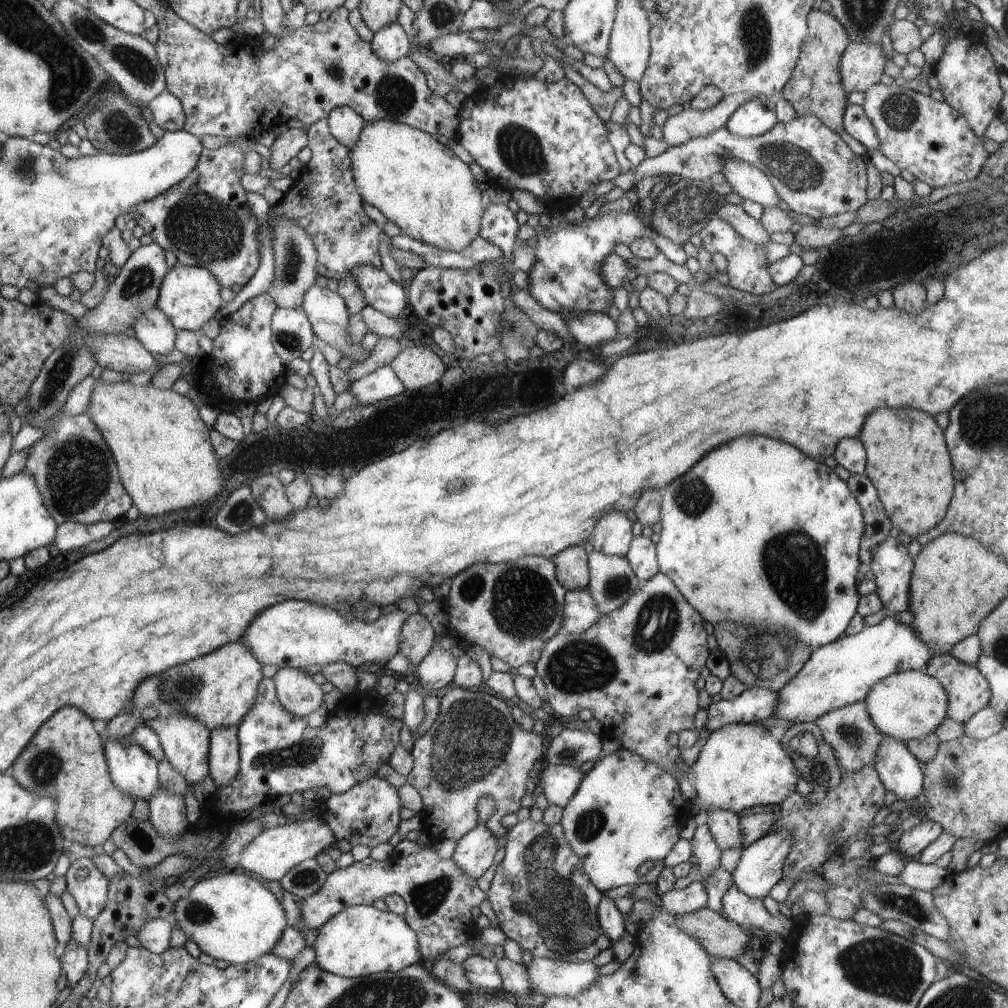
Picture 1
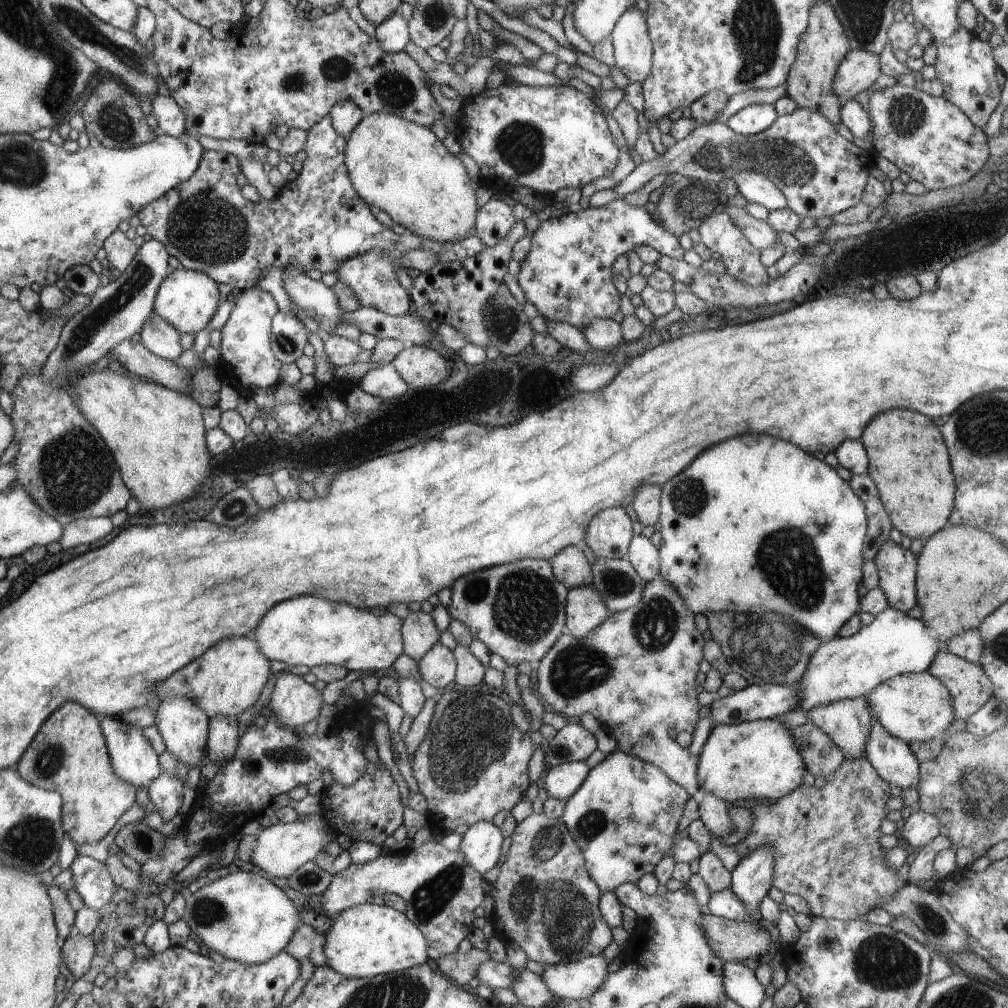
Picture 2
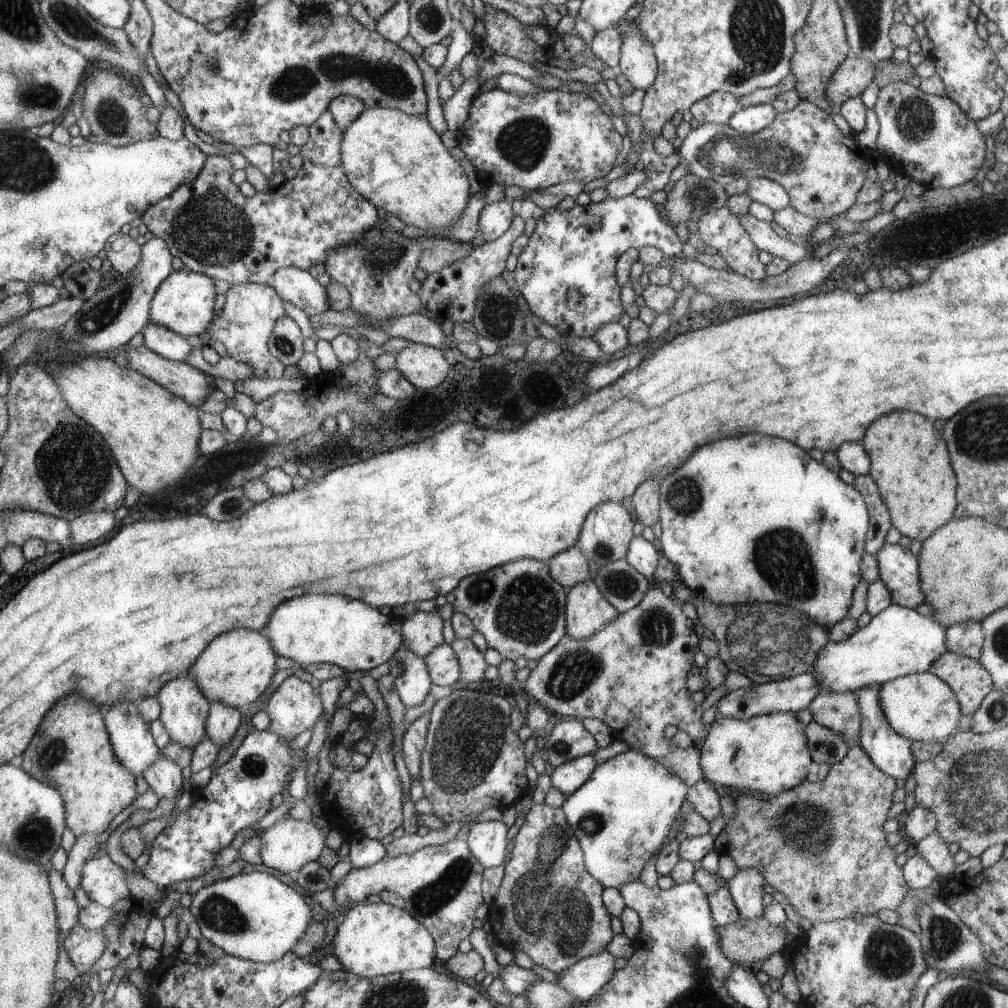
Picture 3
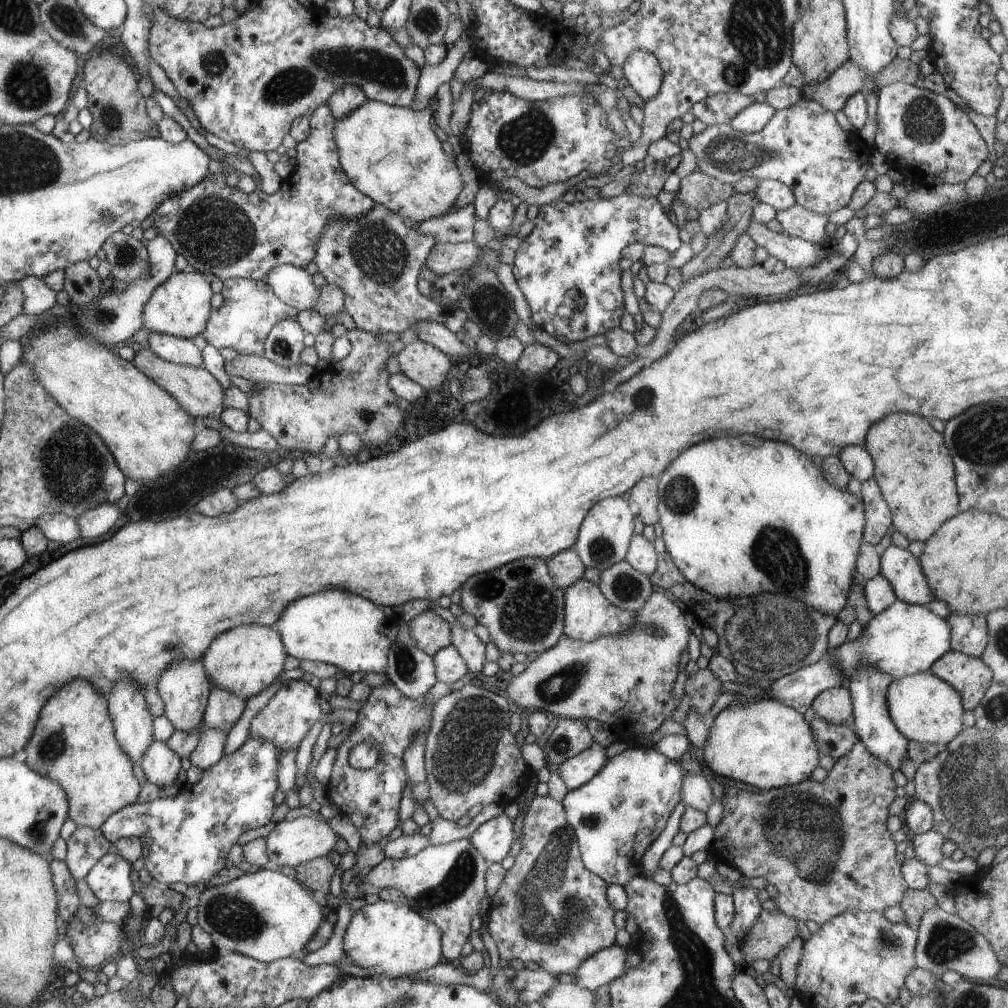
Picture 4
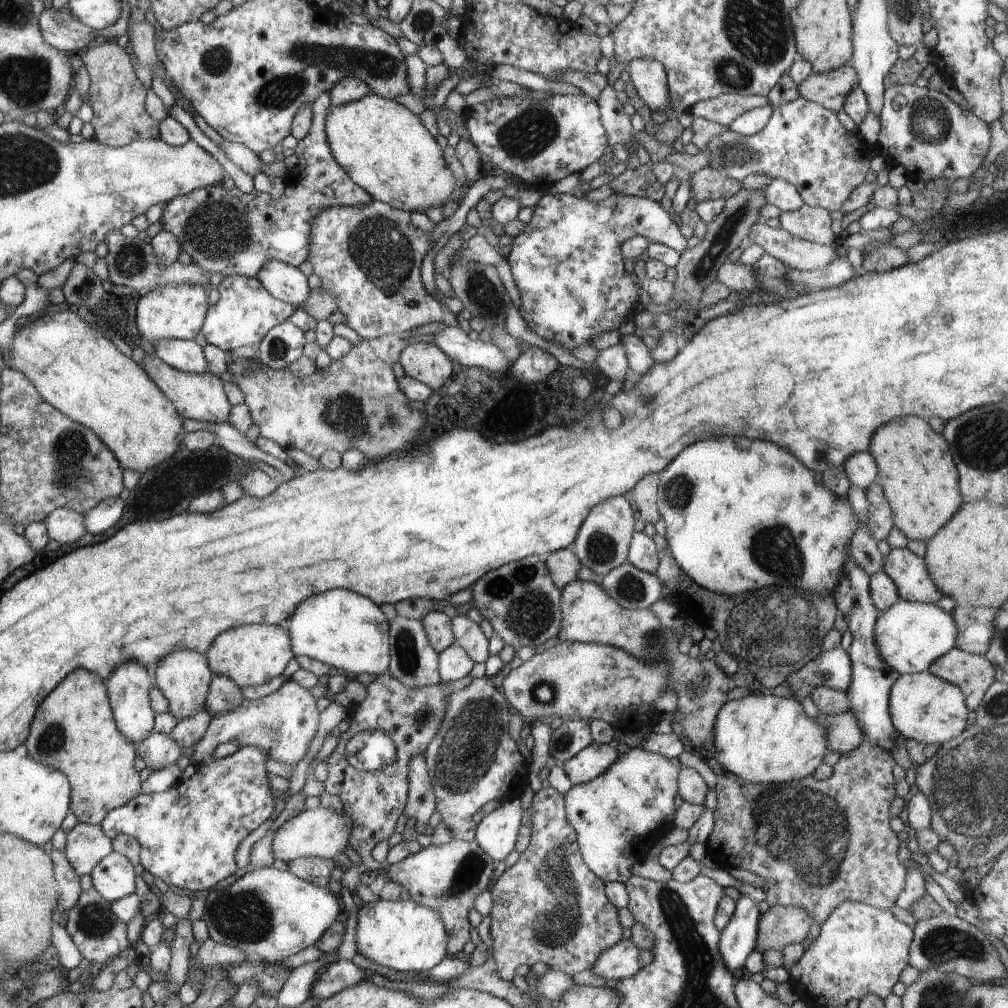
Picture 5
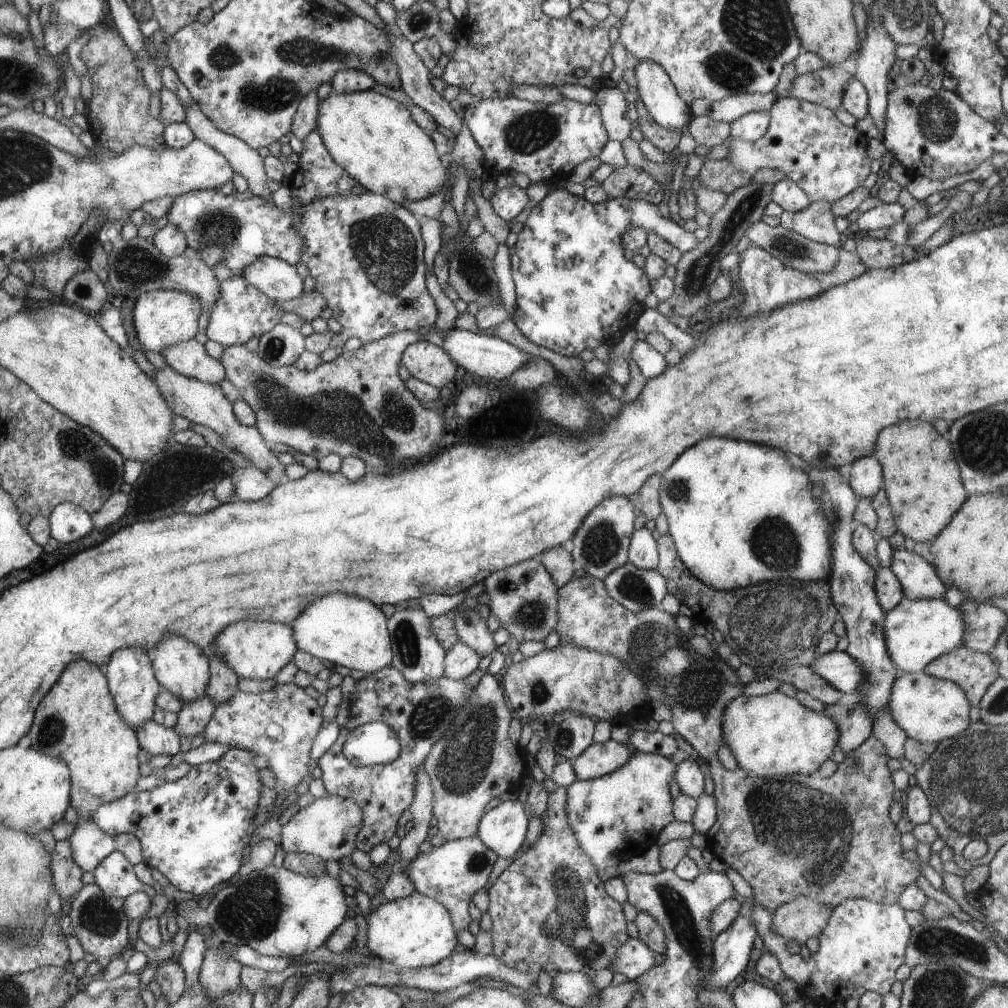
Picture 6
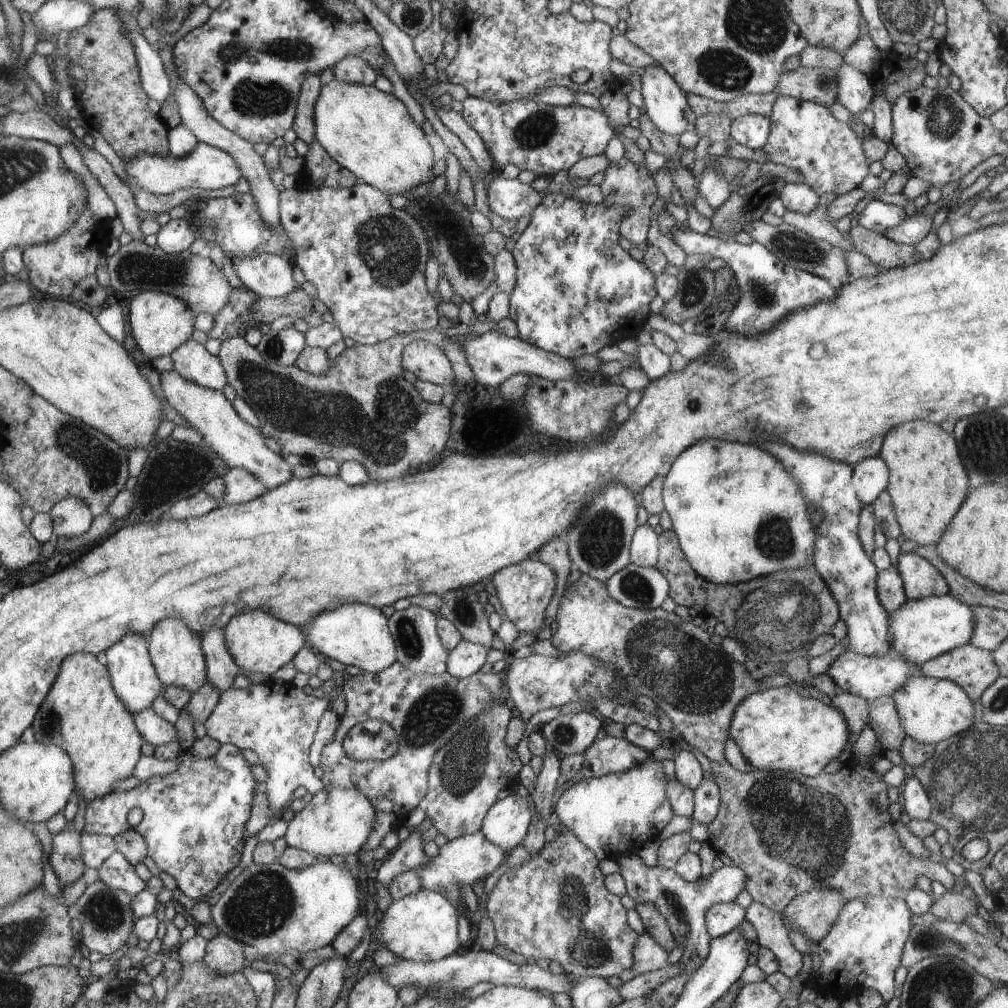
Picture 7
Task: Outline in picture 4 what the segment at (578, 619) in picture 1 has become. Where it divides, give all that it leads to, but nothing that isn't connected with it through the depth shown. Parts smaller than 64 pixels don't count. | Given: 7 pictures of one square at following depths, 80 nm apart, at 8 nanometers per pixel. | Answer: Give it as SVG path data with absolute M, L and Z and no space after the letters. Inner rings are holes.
M582 578L563 591L565 594L563 634L568 638L593 641L599 636L625 633L635 625L635 613L614 606L599 589L599 586L592 581Z

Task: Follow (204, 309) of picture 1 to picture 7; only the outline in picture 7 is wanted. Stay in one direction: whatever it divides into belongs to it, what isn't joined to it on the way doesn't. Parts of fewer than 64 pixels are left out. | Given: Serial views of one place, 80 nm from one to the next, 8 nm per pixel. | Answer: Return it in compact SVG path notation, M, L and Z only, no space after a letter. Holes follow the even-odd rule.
M154 291L140 292L132 298L128 310L132 336L150 362L172 354L192 338L194 312L182 298Z

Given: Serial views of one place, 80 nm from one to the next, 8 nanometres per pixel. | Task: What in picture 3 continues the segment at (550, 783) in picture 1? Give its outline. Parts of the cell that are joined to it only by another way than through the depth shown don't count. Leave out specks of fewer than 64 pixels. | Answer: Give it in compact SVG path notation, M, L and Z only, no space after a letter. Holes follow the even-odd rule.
M584 755L557 766L550 774L551 786L566 796L578 790L595 770L597 763L592 755Z

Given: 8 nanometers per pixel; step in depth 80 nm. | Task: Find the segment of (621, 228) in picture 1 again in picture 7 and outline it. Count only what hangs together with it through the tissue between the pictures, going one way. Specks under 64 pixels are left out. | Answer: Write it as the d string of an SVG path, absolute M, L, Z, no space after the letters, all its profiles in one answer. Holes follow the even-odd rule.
M546 192L542 202L531 213L530 224L526 226L526 230L520 234L520 238L516 240L516 245L512 248L512 256L516 262L516 285L512 290L509 298L509 318L514 322L517 334L521 340L534 344L541 350L564 356L565 358L579 358L585 355L595 354L602 350L605 346L610 346L622 341L623 339L636 338L636 336L644 329L647 316L650 313L649 307L653 299L658 296L656 292L656 280L654 272L650 272L650 268L646 267L642 261L634 260L634 256L628 255L623 251L622 244L618 243L620 222L626 214L624 206L608 206L605 202L600 205L586 204L580 202L576 198L568 198L564 194L556 194ZM675 224L670 232L673 234L674 242L687 255L700 254L720 258L732 270L733 279L739 289L739 298L724 324L724 330L729 334L744 335L758 330L770 332L776 324L780 324L780 320L786 320L792 312L834 300L838 296L838 287L814 274L786 267L764 244L753 241L752 244L744 246L736 241L720 240L691 230L680 230L678 224Z

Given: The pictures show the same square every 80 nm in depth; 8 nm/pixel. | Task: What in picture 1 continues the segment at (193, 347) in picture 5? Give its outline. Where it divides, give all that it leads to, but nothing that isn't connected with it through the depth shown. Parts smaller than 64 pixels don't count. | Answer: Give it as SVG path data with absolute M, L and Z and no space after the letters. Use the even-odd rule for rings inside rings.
M157 306L142 312L133 329L137 339L154 355L174 350L177 328Z

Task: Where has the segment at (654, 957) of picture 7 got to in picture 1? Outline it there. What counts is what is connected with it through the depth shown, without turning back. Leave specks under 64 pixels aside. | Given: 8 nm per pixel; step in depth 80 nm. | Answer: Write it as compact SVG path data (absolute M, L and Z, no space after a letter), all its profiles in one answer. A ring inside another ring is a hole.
M533 957L525 971L537 997L545 998L552 994L571 997L594 984L599 977L599 968L592 961L569 963L550 957Z

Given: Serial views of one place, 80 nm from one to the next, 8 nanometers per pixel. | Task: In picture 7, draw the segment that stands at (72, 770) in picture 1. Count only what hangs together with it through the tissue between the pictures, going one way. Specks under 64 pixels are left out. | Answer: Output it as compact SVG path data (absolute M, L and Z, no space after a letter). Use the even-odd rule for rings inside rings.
M74 652L61 665L57 675L57 681L53 684L48 698L41 707L40 714L32 725L37 742L42 744L56 744L58 748L64 748L73 758L76 770L77 793L74 799L78 801L78 795L84 802L102 798L114 791L114 784L118 780L124 780L133 776L134 768L141 761L140 748L142 748L142 736L138 734L134 716L128 706L118 696L117 690L112 688L110 674L107 667L100 664L97 656L92 652Z

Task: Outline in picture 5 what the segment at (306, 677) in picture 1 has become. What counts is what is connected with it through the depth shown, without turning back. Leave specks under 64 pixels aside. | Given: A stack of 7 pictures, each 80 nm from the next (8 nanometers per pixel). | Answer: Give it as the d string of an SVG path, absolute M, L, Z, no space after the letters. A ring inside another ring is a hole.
M290 679L268 696L257 700L243 697L240 706L232 712L214 716L203 737L194 746L193 758L204 762L219 744L237 740L240 747L256 746L265 749L272 759L291 765L293 772L298 762L306 755L308 746L317 733L318 716L320 712L316 708L316 698L310 694L310 690Z

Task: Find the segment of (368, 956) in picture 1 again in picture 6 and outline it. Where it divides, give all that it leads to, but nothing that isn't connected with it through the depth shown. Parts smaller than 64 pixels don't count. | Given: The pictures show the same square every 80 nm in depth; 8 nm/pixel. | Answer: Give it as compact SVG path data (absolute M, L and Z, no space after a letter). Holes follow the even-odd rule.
M414 893L407 898L385 901L366 917L366 951L400 968L433 966L459 949L450 912L442 902Z

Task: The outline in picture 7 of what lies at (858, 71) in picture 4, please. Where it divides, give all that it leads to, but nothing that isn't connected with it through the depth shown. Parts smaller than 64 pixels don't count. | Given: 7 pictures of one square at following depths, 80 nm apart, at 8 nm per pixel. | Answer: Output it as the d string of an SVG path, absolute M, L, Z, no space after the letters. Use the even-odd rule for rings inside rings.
M800 64L795 70L782 70L775 91L799 100L829 108L836 100L838 71L830 68L806 68Z

